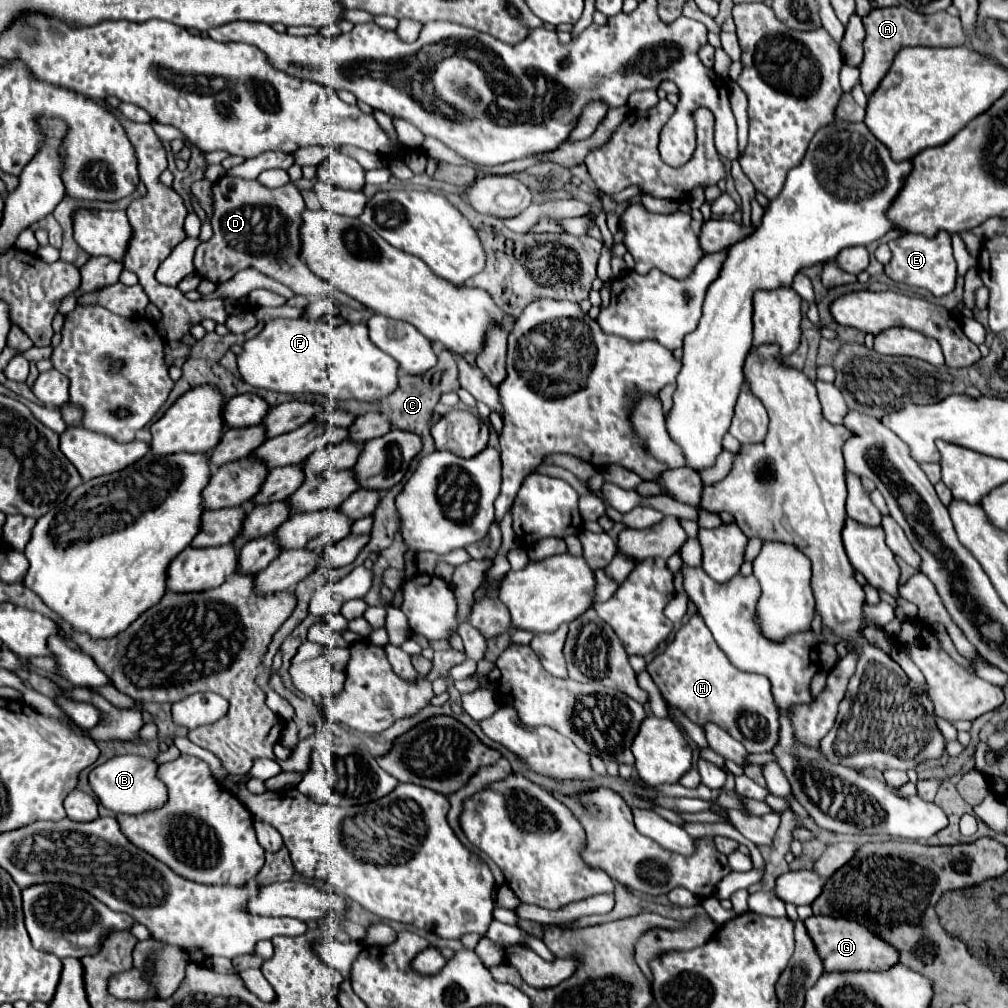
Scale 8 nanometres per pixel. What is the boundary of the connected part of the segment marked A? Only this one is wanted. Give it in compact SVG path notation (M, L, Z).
M901 5L887 7L887 9L873 9L867 17L863 17L865 23L865 59L859 65L861 71L861 87L865 95L869 97L889 71L893 57L899 53L901 47L913 47L913 45L925 45L925 47L959 47L965 45L965 33L961 41L961 19L951 17L947 11L939 11L933 15L921 15L913 13Z

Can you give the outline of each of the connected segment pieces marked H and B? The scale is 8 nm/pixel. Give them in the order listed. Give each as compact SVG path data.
M695 613L687 625L675 633L675 639L667 645L667 649L647 665L647 673L659 687L665 701L679 707L697 725L717 723L749 753L767 753L777 745L779 713L773 703L769 679L733 667L733 663L717 647L699 613Z
M121 755L109 759L105 765L95 767L89 773L89 785L99 797L101 805L113 813L125 815L141 815L145 811L161 809L167 803L167 787L157 779L159 765L153 759L145 759L139 755Z

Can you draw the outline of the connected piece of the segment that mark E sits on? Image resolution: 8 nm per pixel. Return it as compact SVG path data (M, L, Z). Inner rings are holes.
M939 231L935 237L925 237L925 235L917 235L917 233L907 233L895 241L889 241L889 247L891 247L891 261L885 265L885 275L893 281L901 281L901 283L907 283L907 285L913 285L913 287L923 287L927 291L931 291L935 297L943 297L947 293L953 291L955 287L955 259L953 259L953 251L951 251L951 237L947 231Z

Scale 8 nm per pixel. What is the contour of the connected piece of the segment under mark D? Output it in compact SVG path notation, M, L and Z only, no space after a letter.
M225 175L215 183L213 193L215 193L215 215L211 219L213 237L209 241L201 243L195 251L195 273L201 279L207 279L217 285L217 283L229 281L237 271L251 267L287 287L291 287L297 295L329 295L333 301L343 303L351 309L365 309L361 303L357 303L349 295L335 291L333 287L329 287L329 283L325 283L317 275L313 275L305 267L305 263L299 259L299 245L301 245L299 227L301 227L301 213L305 211L305 203L303 203L299 189L291 181L287 185L269 189L269 187L261 185L259 181L247 181L247 179L237 179L237 177Z

